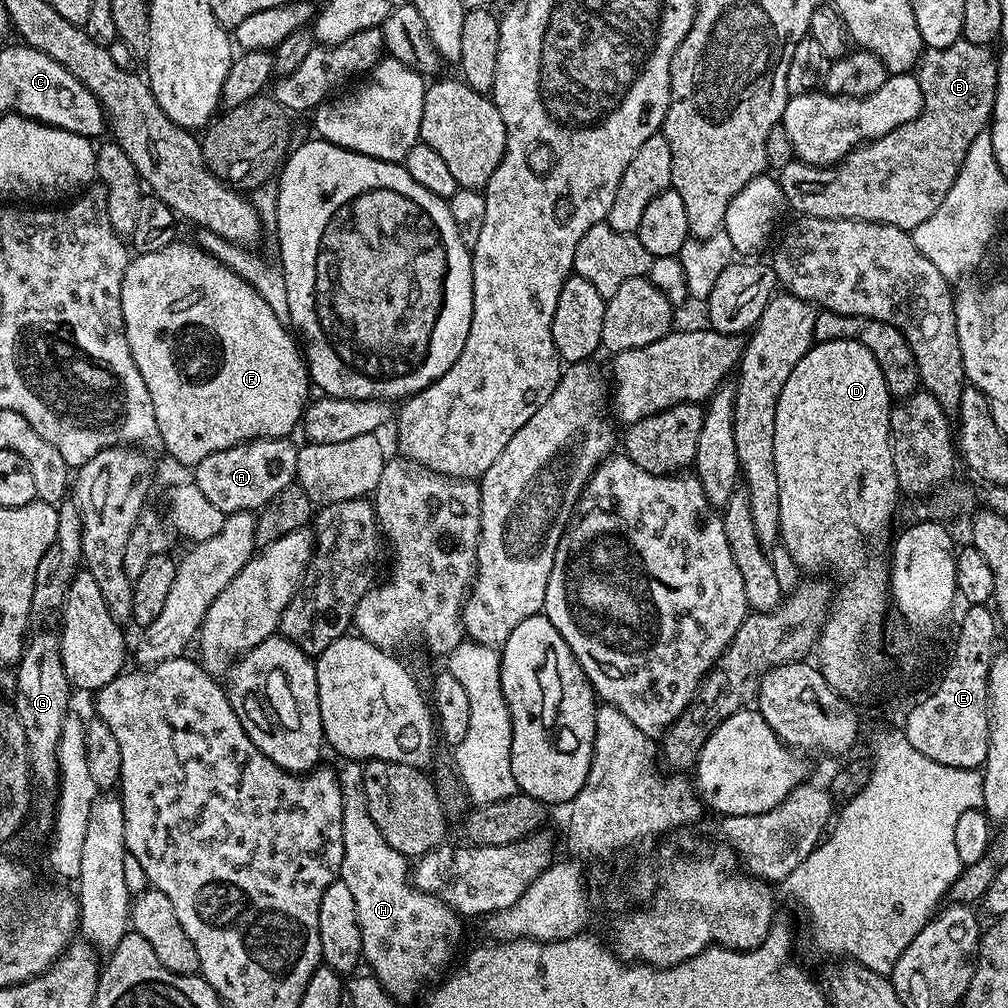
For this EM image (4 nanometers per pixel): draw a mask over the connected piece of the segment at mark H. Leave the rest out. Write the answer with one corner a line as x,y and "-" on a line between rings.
347,758
339,761
338,775
342,790
342,846
344,857
340,867
340,879
350,886
350,894
354,894
354,906
358,910
358,926
362,934
362,956
370,967
371,975
376,977
388,995
397,1002
412,1000
416,991
424,984
424,979
431,972
444,968
452,960
452,947
456,944
456,935
460,932
461,917
446,902
436,896
423,892
410,883
410,860
403,856
394,846
380,836
378,826
370,818
370,810
366,806
364,793
364,770
355,760

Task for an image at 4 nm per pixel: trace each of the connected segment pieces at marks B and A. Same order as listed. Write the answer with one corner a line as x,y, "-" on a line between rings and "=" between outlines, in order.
964,39
955,40
950,46
945,48
929,48
921,55
918,67
915,69
914,75
916,81
920,84
922,90
922,98
924,105
918,114
918,118
914,118
910,122
906,122
902,126
898,126
898,130
890,130
890,134
886,134
877,140
870,140
856,148
849,156
845,156
843,160
831,166
821,166
819,164
803,163
801,160
793,158
789,163
792,166
792,178
786,174
777,173
777,180
780,188
792,188
792,196
788,192
783,192
784,201
787,207
792,211
796,210
797,215
803,217
816,217
818,219
850,219
865,220
870,223
880,223
886,226
900,227
902,231
911,233
918,226
922,226
922,222
926,222
926,218
930,218
930,214
934,214
934,210
938,210
938,206
946,198
946,194
950,194
950,186
954,186
954,178
958,178
958,170
962,170
962,162
966,158
966,154
970,150
970,142
974,142
974,138
979,132
985,131
989,127
992,119
992,107
994,106
994,98
996,97
996,87
998,86
998,63
997,57
992,52
991,47
975,44
974,42
966,42
=
288,438
247,440
244,444
218,450
194,466
194,483
207,500
223,512
251,512
262,509
279,492
286,490
296,479
295,458
297,445

